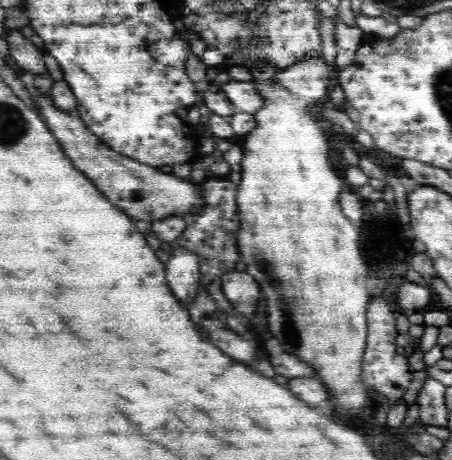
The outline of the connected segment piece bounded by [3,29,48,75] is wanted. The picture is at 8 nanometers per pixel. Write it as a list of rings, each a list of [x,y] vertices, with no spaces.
[[[19,29],[4,31],[3,38],[8,42],[11,62],[18,68],[31,70],[37,75],[48,73],[40,49],[26,39]]]

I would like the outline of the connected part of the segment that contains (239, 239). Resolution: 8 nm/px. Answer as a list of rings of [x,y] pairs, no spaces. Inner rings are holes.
[[[255,65],[254,68],[248,70],[251,73],[251,80],[254,86],[258,88],[260,94],[264,94],[266,98],[266,106],[262,106],[256,112],[256,130],[249,132],[246,138],[246,146],[242,149],[244,158],[242,161],[242,181],[238,185],[235,202],[239,209],[238,215],[238,232],[236,232],[236,245],[238,252],[242,256],[242,262],[246,264],[246,273],[252,274],[256,278],[256,282],[260,282],[260,290],[262,294],[266,294],[266,300],[270,304],[268,308],[268,326],[270,332],[280,340],[282,348],[286,352],[290,352],[292,356],[298,356],[302,362],[308,362],[314,366],[314,370],[318,372],[320,380],[324,382],[324,386],[328,388],[330,394],[330,402],[334,406],[334,412],[340,414],[344,420],[352,420],[366,404],[368,400],[368,392],[366,392],[366,380],[363,378],[363,354],[367,348],[368,334],[368,302],[371,298],[369,294],[368,270],[364,260],[360,258],[360,250],[358,250],[359,228],[352,221],[348,220],[342,213],[340,208],[338,195],[346,186],[345,180],[338,177],[335,169],[328,160],[329,145],[324,132],[320,129],[318,121],[321,119],[318,113],[314,112],[312,103],[307,102],[303,97],[294,92],[290,92],[287,88],[280,86],[275,82],[275,74],[280,73],[280,69],[273,69],[270,65]]]

